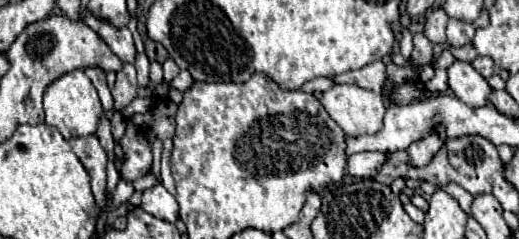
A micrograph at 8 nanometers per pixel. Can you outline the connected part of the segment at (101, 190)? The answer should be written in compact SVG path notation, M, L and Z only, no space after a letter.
M95 135L89 137L71 137L69 139L71 149L79 157L79 161L85 165L87 173L91 175L91 187L97 195L97 213L103 209L103 197L105 197L105 167L107 167L107 153L101 147L99 139Z

